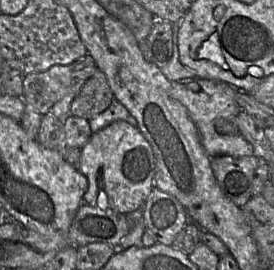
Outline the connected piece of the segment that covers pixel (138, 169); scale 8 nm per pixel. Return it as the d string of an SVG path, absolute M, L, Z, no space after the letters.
M114 121L98 132L92 133L80 149L79 171L87 178L88 187L83 203L97 206L100 198L120 213L129 214L142 207L154 187L156 162L152 148L136 126L125 121Z

